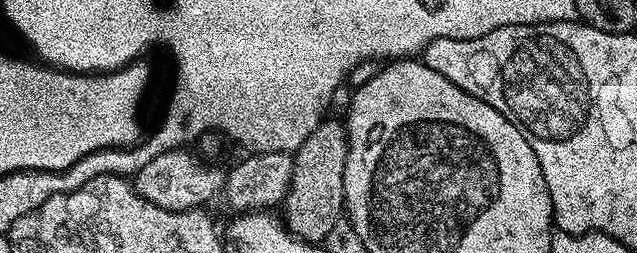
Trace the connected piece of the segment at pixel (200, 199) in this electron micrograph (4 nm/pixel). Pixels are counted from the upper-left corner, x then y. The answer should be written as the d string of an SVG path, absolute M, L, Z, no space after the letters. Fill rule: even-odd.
M180 148L170 150L145 164L141 172L133 176L135 191L149 204L166 210L197 210L206 207L206 202L211 197L222 191L225 181L224 167L210 166L202 162L195 154L190 154L190 149Z

